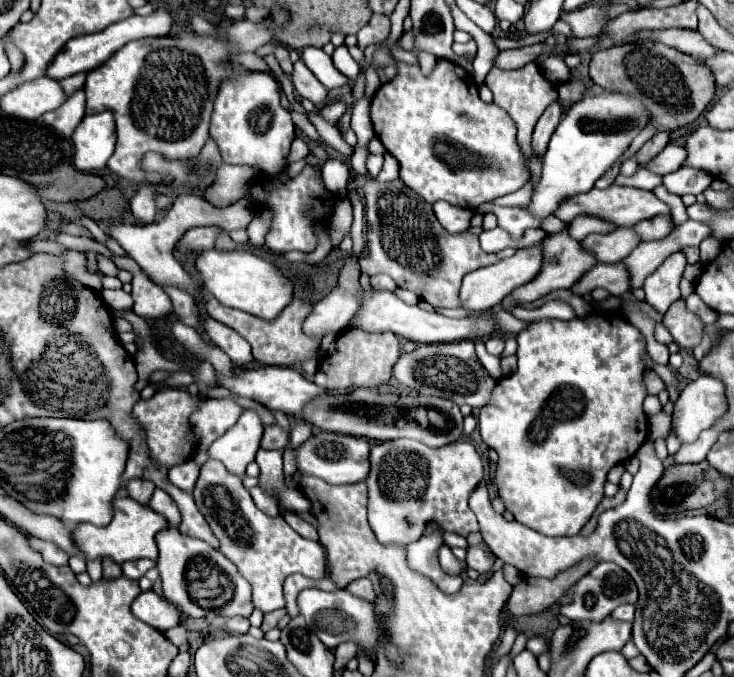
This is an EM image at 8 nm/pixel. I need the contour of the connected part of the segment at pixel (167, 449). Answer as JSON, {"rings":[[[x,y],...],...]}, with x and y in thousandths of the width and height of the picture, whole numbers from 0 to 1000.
{"rings":[[[221,572],[215,575],[204,589],[191,589],[183,598],[183,616],[199,637],[199,654],[204,663],[204,675],[223,690],[243,687],[248,681],[256,681],[264,669],[264,643],[259,640],[259,610],[270,604],[272,586],[267,581],[259,581],[256,575],[240,575],[240,572]]]}

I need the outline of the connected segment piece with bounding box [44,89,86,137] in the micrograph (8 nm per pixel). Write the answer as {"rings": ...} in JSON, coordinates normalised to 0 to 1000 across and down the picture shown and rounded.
{"rings":[[[106,131],[95,140],[95,146],[87,155],[63,167],[60,179],[74,191],[79,191],[87,202],[95,202],[114,173],[114,164],[117,164],[114,158],[117,158],[117,140],[114,140],[114,131]]]}

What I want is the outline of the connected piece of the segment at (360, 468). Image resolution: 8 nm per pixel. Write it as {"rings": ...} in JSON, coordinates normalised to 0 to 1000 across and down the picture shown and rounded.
{"rings":[[[436,637],[425,643],[420,651],[414,651],[403,663],[403,687],[409,699],[436,705],[452,716],[469,716],[469,713],[488,713],[501,705],[504,696],[504,654],[493,645],[477,645],[466,640],[450,640]]]}

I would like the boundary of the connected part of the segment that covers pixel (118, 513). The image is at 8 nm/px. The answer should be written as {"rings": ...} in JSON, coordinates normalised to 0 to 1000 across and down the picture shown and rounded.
{"rings":[[[161,734],[155,740],[155,764],[150,775],[131,778],[123,773],[112,773],[106,781],[101,781],[101,799],[106,799],[106,811],[112,811],[112,820],[120,826],[131,823],[153,823],[158,832],[169,832],[177,826],[202,823],[207,829],[215,826],[215,808],[213,808],[213,787],[232,778],[226,764],[218,758],[210,758],[202,746],[193,746],[183,737],[166,737]]]}

